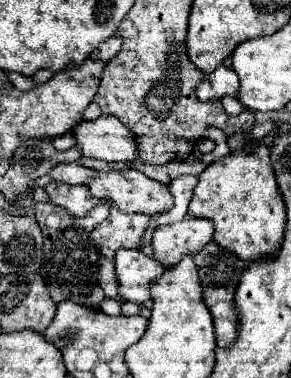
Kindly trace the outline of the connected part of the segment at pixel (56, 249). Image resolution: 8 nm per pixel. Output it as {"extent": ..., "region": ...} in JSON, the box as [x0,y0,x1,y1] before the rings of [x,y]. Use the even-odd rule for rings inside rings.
{"extent":[35,203,109,303],"region":[[[35,203],[35,217],[39,221],[39,227],[43,231],[43,265],[39,269],[39,275],[45,279],[45,285],[49,287],[51,299],[55,303],[61,301],[75,301],[85,303],[85,299],[91,295],[93,287],[97,285],[97,259],[99,251],[91,239],[91,231],[97,223],[101,223],[109,215],[109,207],[105,203],[97,205],[87,217],[75,219],[61,207],[53,203]]]}

